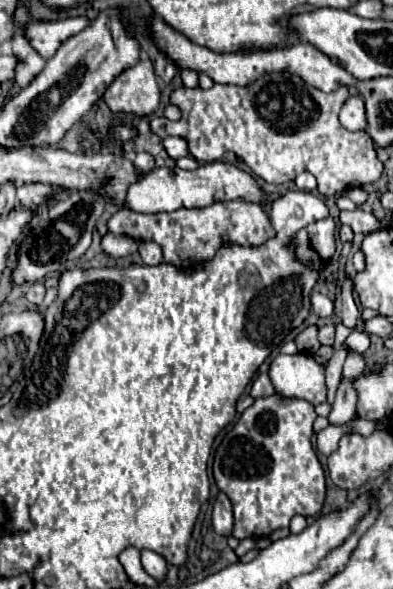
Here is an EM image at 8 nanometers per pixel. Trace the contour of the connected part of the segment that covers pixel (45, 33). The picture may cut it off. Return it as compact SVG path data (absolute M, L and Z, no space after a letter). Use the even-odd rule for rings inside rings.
M87 16L65 18L65 20L55 20L55 22L47 22L47 20L35 22L33 18L29 18L23 34L27 42L39 52L39 56L43 60L49 60L69 36L75 36L77 32L87 28L89 22L91 20Z

